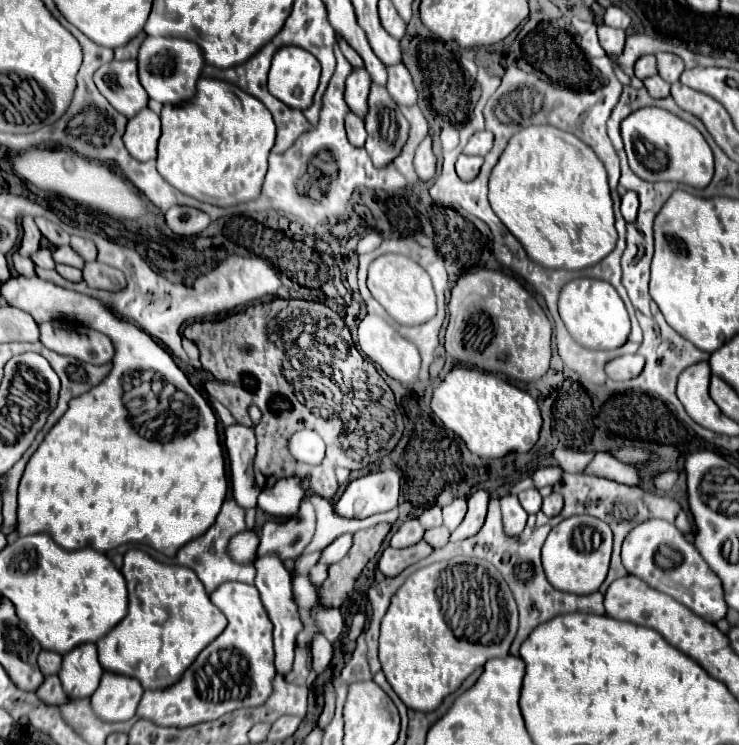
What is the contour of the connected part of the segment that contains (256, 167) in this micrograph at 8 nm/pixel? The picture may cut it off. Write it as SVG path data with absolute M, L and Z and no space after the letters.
M200 78L196 96L184 104L166 104L160 112L162 136L158 140L158 172L180 192L214 206L236 206L260 196L260 188L268 170L268 154L276 140L276 126L268 108L238 86Z

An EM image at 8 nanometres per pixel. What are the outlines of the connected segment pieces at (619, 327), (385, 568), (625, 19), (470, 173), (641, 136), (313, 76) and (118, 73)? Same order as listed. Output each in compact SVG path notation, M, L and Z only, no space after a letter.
M596 278L570 280L560 292L558 310L560 310L560 318L570 330L570 336L580 346L586 346L592 350L614 350L628 340L628 334L630 334L628 312L624 308L622 298L608 282L602 282Z
M420 540L418 544L414 546L408 546L408 548L392 548L388 546L384 550L384 554L380 556L380 562L378 562L378 570L384 574L384 576L396 576L400 574L404 568L408 568L410 564L416 564L418 560L426 558L428 554L432 554L432 546L426 544L424 540Z
M610 6L610 8L606 8L604 22L606 22L608 26L614 26L614 28L622 28L622 30L626 30L628 24L630 24L630 16L628 16L624 10L620 10L620 8L616 8L616 6Z
M460 154L458 156L458 162L456 162L456 174L466 182L466 180L474 180L480 172L480 166L482 166L484 158L480 156L466 156L466 154Z
M644 106L620 122L620 136L624 142L628 164L642 180L672 180L688 184L692 188L706 188L710 184L714 174L712 150L704 136L678 116L662 108Z
M282 46L272 56L268 90L290 108L304 110L318 88L320 64L300 46Z
M112 60L100 66L94 74L100 94L126 118L132 118L148 104L148 94L138 82L138 68L134 60Z

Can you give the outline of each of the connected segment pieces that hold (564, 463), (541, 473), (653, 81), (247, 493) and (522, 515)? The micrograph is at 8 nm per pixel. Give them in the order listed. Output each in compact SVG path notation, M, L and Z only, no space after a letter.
M562 448L562 450L554 450L552 458L558 462L558 466L564 472L572 472L578 474L586 468L586 464L594 458L596 452L592 450L572 450L572 448Z
M548 466L548 468L538 468L534 474L532 474L532 482L536 488L542 488L542 486L552 486L560 480L562 476L562 470L558 466Z
M660 76L646 78L644 86L646 86L648 94L654 96L654 98L666 98L666 96L670 96L670 84L666 80L662 80Z
M232 424L224 428L224 446L230 460L230 482L232 496L242 508L256 508L256 498L260 494L254 482L252 460L256 454L256 436L252 428L242 428Z
M504 496L500 498L502 504L502 520L508 534L520 534L526 526L526 510L520 506L516 496Z

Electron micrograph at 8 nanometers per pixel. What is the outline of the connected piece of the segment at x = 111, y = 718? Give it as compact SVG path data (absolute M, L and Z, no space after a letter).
M104 672L98 690L92 694L92 710L104 722L124 722L136 714L144 688L136 678Z

